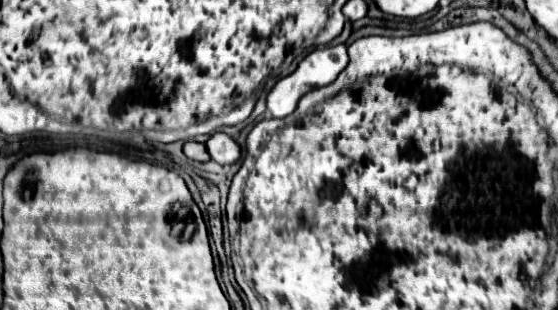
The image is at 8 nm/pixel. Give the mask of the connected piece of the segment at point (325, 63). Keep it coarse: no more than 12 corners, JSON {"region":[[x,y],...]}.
{"region":[[347,45],[317,47],[267,95],[265,117],[287,117],[305,93],[349,63]]}

